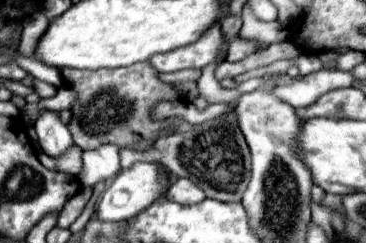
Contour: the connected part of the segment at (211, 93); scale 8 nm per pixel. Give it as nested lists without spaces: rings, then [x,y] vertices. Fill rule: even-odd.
[[[220,61],[206,65],[202,69],[200,79],[198,79],[200,97],[204,97],[208,103],[234,103],[234,101],[238,101],[240,95],[252,92],[264,83],[264,78],[252,78],[241,83],[234,89],[225,89],[220,85],[220,81],[216,79],[216,75],[214,75],[218,63]]]

